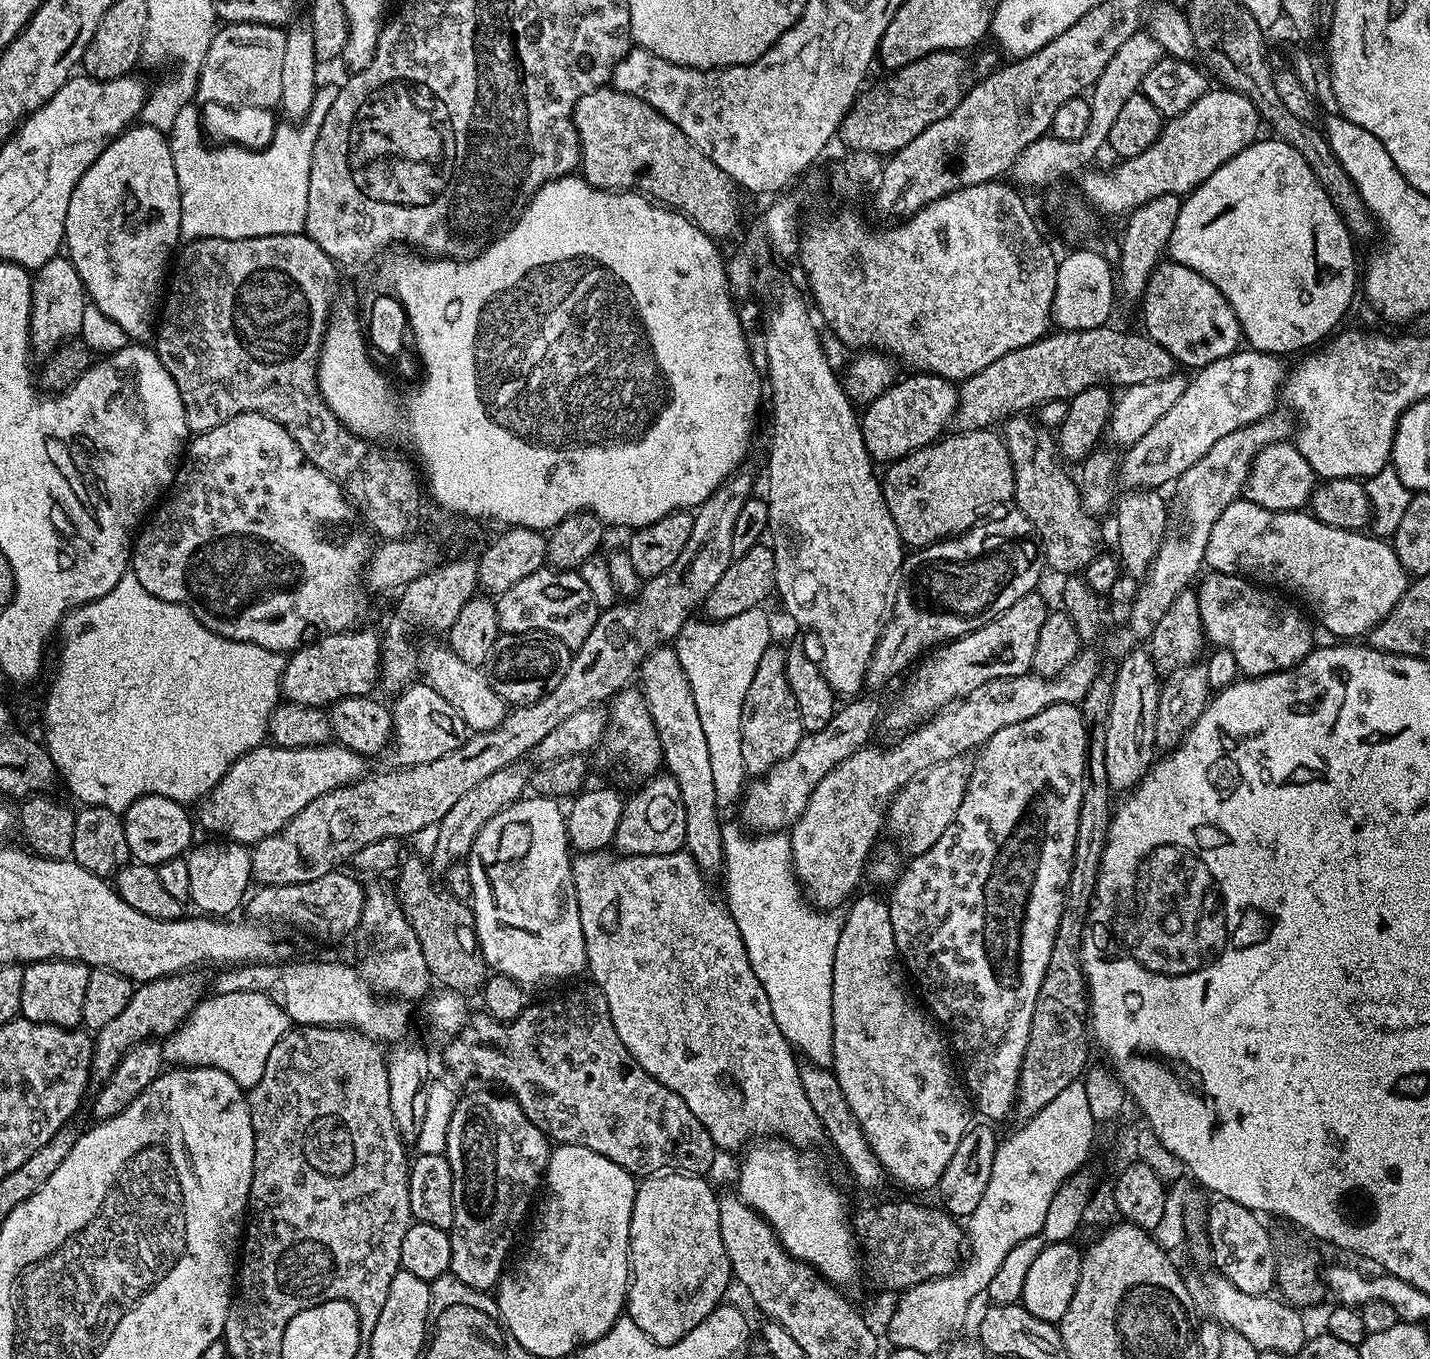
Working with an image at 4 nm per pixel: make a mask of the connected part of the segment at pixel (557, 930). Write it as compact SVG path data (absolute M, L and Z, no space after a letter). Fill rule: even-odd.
M533 795L532 800L529 798L521 798L515 800L510 806L506 806L498 814L494 814L494 818L490 818L490 822L486 822L482 826L482 830L478 834L478 838L474 838L474 846L468 851L466 863L470 874L470 883L473 887L473 894L470 905L473 914L476 916L476 936L477 942L480 944L481 954L487 967L493 973L500 973L510 978L514 982L518 982L521 988L525 990L533 990L532 988L540 988L543 984L552 984L555 980L568 980L571 976L576 976L581 971L585 971L588 955L584 949L584 935L582 934L582 918L578 914L578 898L574 890L574 878L572 877L573 857L568 856L570 853L570 845L568 843L568 826L566 823L566 812L563 807L559 808L555 799L547 796Z

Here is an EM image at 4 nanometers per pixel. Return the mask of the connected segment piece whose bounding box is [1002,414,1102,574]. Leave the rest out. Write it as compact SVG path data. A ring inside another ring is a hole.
M1013 414L1002 424L1004 444L1014 466L1014 504L1036 529L1045 565L1056 572L1076 574L1101 551L1098 520L1084 508L1077 481L1060 469L1053 433L1039 419L1030 417Z

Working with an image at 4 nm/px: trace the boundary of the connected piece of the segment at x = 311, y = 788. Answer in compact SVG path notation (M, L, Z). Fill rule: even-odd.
M329 742L327 744L319 744L316 748L277 748L275 746L261 746L247 752L242 758L238 758L232 763L231 766L226 770L226 774L218 781L212 788L212 791L204 797L203 800L199 801L198 808L200 808L200 820L198 816L198 824L204 828L209 828L212 832L221 832L221 837L227 838L231 843L242 844L245 846L255 846L259 840L266 838L270 834L274 834L278 830L282 830L288 821L294 818L294 814L298 814L306 806L310 806L310 802L314 802L314 798L318 798L322 794L326 794L330 790L335 788L341 788L344 784L352 784L354 781L359 780L361 776L365 775L366 768L365 757L361 756L358 752L351 752L348 748L342 748L335 742Z

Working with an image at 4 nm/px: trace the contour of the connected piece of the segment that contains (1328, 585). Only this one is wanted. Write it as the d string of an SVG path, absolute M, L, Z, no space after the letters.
M1241 498L1218 514L1218 522L1214 522L1210 540L1206 542L1204 562L1214 572L1236 574L1264 586L1285 588L1280 589L1285 593L1297 592L1316 611L1321 626L1336 635L1333 637L1360 638L1394 610L1410 583L1408 571L1398 562L1398 554L1391 543L1368 534L1364 530L1351 532L1338 526L1326 526L1326 522L1304 510L1275 512Z

